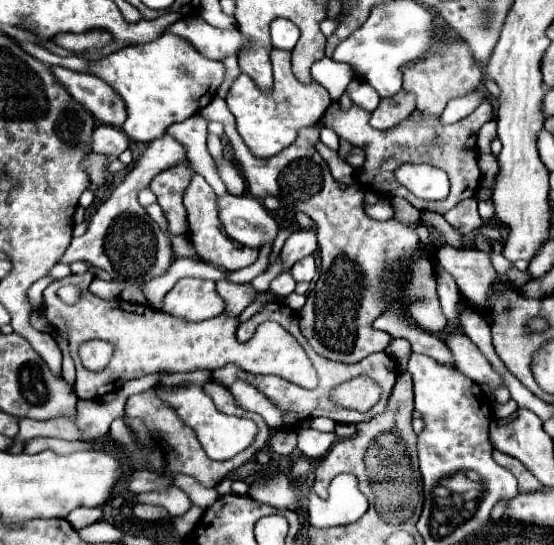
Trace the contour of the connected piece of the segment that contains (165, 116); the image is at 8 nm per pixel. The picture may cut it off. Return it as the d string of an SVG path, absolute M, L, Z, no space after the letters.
M165 32L143 46L129 46L103 60L91 62L91 68L125 100L129 114L121 130L135 142L161 138L171 124L197 114L205 104L209 104L209 100L213 100L225 78L223 64L201 56L193 44L171 32Z

